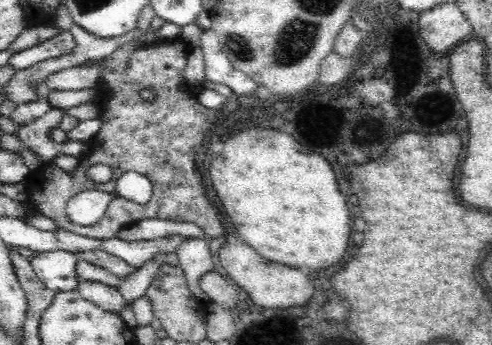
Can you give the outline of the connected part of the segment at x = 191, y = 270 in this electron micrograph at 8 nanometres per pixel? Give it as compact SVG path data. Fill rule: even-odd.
M185 238L176 249L179 264L187 277L189 290L202 301L209 301L209 297L200 287L200 278L208 272L212 272L213 263L210 253L211 243L209 239Z

